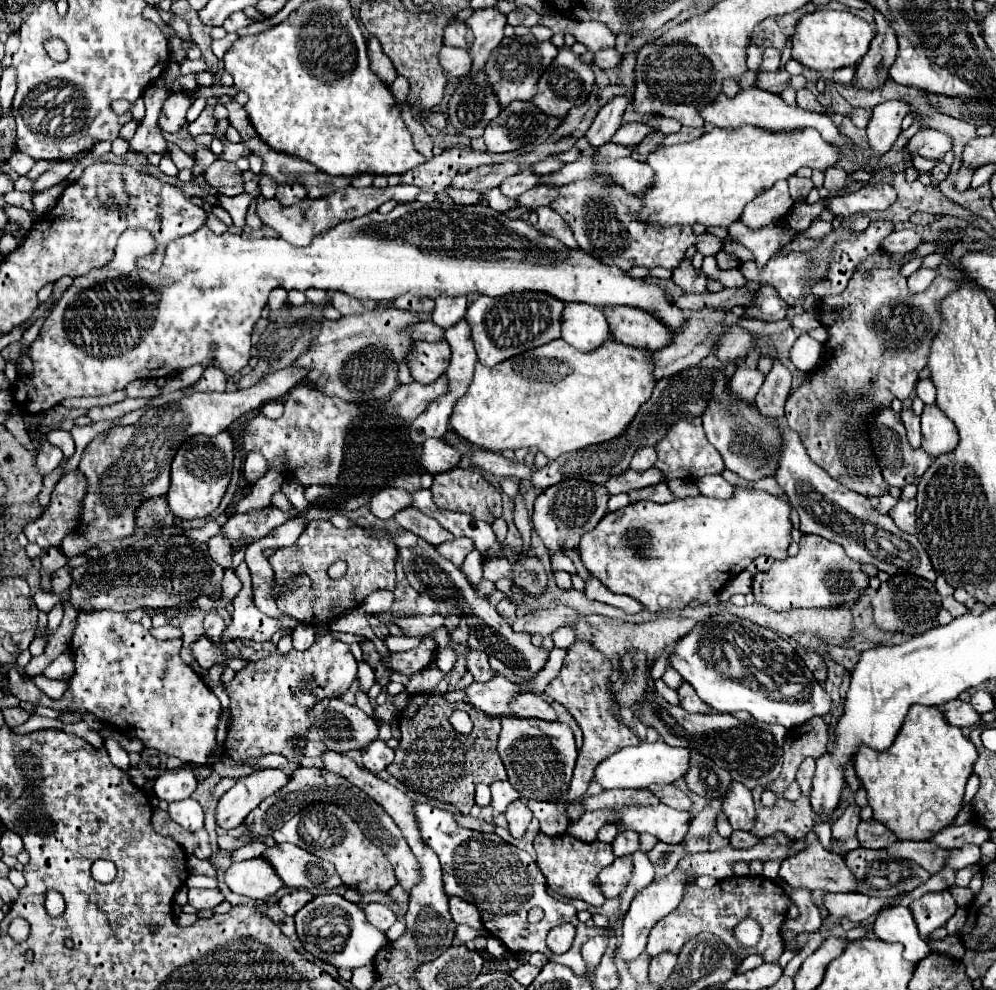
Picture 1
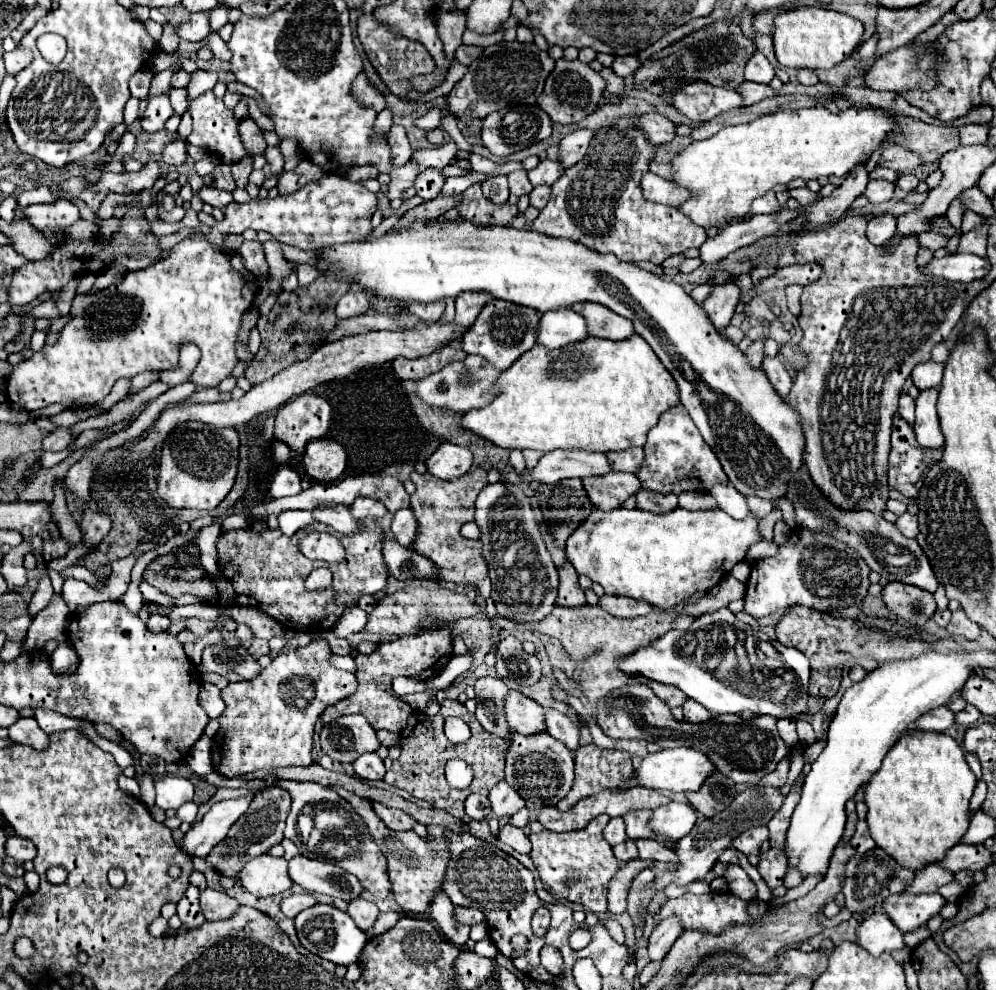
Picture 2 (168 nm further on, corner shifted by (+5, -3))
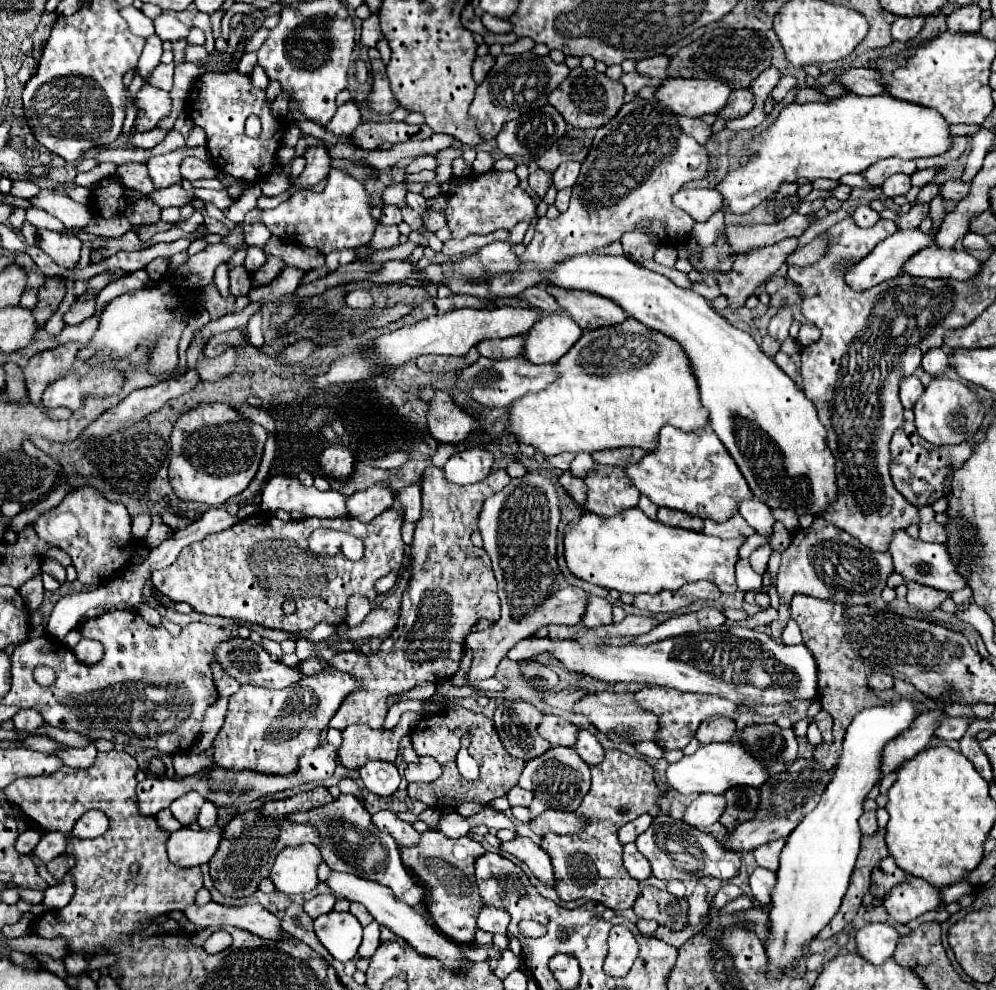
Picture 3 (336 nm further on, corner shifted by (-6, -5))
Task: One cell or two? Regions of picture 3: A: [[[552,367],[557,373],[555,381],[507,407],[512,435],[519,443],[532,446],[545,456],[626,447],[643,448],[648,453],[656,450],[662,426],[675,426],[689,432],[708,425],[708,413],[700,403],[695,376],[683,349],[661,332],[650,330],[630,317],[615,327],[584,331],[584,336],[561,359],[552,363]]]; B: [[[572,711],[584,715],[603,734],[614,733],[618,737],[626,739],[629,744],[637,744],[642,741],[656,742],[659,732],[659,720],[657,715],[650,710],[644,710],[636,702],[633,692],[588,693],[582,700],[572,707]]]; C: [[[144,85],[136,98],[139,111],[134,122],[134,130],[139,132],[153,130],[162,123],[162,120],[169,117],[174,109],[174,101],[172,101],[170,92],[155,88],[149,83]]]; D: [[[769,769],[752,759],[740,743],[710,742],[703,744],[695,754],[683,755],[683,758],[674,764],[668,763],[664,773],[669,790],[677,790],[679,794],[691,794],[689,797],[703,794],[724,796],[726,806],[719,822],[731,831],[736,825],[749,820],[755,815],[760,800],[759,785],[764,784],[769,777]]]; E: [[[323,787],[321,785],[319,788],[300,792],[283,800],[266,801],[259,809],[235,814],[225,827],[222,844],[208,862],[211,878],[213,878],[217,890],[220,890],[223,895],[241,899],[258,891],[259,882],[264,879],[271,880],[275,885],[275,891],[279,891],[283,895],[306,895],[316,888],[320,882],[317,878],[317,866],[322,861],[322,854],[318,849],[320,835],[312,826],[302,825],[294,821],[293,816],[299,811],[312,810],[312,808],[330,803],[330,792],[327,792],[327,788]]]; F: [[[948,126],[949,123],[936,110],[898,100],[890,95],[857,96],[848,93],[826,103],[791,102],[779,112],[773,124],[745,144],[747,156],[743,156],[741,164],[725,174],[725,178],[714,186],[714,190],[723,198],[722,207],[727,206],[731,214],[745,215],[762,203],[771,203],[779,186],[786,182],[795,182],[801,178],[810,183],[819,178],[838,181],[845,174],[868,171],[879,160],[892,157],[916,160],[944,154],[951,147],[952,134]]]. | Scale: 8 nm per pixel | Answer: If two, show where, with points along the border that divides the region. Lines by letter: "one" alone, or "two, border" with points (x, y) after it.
A: one
B: one
C: one
D: two, border (757, 788), (752, 785), (732, 785), (722, 795)
E: two, border (317, 845), (305, 842), (285, 847), (271, 864), (267, 874), (268, 878)
F: one

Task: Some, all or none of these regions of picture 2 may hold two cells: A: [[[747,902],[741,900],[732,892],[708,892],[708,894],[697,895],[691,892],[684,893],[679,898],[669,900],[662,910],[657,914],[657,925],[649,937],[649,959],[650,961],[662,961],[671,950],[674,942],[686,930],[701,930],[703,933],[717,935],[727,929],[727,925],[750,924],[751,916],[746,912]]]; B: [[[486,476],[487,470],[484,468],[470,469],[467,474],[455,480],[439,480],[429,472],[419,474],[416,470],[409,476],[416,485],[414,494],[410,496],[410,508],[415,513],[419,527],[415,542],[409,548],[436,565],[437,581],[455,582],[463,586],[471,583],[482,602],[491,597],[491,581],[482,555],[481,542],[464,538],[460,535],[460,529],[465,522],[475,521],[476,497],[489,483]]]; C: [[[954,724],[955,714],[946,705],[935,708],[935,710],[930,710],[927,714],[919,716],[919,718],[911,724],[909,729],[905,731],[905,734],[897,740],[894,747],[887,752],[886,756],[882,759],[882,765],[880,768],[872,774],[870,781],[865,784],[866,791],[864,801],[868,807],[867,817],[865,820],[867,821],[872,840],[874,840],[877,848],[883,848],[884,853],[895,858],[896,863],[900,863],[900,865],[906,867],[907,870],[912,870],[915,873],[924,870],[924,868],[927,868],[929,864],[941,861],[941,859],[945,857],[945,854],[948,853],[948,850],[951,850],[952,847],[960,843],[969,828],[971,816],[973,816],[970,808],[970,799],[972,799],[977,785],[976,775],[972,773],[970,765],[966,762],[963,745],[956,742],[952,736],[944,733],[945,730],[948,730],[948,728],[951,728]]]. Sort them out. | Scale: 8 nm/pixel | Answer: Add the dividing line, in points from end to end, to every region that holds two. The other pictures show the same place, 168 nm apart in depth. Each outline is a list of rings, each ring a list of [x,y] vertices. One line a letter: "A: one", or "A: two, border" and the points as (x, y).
A: two, border (657, 923), (667, 916), (674, 915), (679, 918), (680, 925), (685, 930)
B: one
C: two, border (908, 730), (940, 731), (943, 733)

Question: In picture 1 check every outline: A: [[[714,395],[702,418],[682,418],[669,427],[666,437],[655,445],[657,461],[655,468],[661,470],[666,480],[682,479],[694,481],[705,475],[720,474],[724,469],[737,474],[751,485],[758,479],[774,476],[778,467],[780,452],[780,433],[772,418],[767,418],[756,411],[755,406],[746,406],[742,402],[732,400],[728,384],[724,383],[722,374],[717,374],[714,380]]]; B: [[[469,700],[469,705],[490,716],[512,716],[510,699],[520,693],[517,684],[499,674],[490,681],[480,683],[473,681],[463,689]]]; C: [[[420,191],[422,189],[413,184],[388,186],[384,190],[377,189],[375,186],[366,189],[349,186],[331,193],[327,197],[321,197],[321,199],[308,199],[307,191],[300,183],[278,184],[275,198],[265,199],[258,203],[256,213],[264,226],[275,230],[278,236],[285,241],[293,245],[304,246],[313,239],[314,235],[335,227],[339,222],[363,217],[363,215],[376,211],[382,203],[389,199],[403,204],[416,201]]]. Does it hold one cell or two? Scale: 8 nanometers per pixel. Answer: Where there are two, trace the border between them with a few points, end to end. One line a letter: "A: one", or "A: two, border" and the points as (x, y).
A: two, border (702, 418), (703, 432), (710, 444), (719, 453), (725, 468)
B: one
C: two, border (275, 198), (285, 206), (307, 198)

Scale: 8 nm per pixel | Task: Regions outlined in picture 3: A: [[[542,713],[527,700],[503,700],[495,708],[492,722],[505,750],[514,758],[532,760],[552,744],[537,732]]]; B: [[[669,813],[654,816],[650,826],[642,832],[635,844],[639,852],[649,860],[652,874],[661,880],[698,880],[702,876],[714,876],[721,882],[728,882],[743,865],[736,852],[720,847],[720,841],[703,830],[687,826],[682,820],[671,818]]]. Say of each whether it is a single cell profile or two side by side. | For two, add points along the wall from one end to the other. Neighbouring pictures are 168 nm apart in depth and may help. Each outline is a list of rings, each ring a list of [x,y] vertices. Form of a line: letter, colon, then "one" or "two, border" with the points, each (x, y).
A: one
B: one

